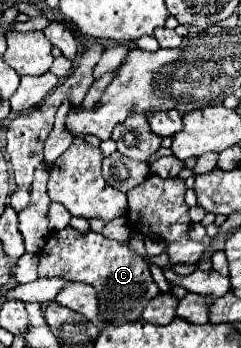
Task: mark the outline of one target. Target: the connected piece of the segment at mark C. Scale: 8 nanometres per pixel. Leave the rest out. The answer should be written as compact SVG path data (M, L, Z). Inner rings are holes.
M66 227L52 237L48 237L44 249L38 257L38 275L40 277L64 277L68 281L82 281L96 289L100 299L100 323L132 323L140 319L144 307L160 293L156 287L150 265L144 257L136 255L128 243L118 243L106 239L100 233L78 233L72 227Z

